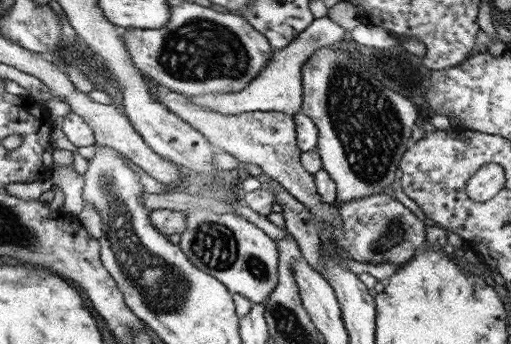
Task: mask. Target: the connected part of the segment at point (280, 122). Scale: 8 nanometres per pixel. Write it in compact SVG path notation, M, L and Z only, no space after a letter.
M154 87L154 91L157 95L157 100L164 103L172 113L179 115L189 125L195 127L205 137L208 138L212 145L220 151L226 151L229 155L233 155L242 165L248 163L254 163L255 165L261 166L262 173L268 175L273 180L277 180L296 201L301 202L315 217L318 221L332 221L333 224L342 225L342 219L336 206L336 203L328 204L321 201L321 197L317 194L316 185L313 179L313 174L309 173L300 162L300 149L296 140L296 126L294 123L294 117L282 113L280 111L249 111L238 115L221 115L216 111L211 111L206 107L195 105L188 100L188 97L182 94L171 92L163 93L158 95L157 90Z

